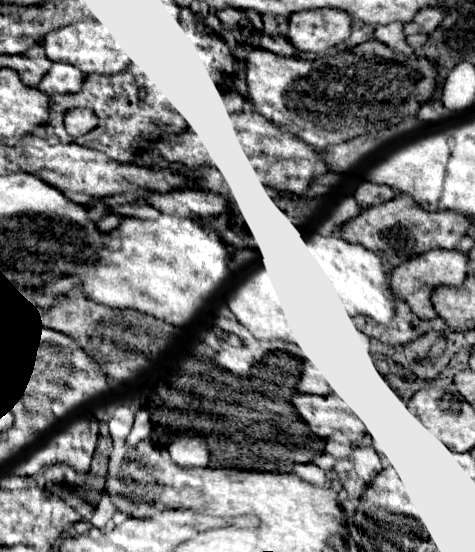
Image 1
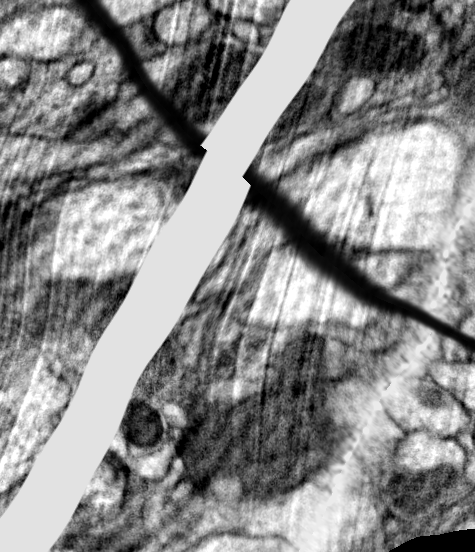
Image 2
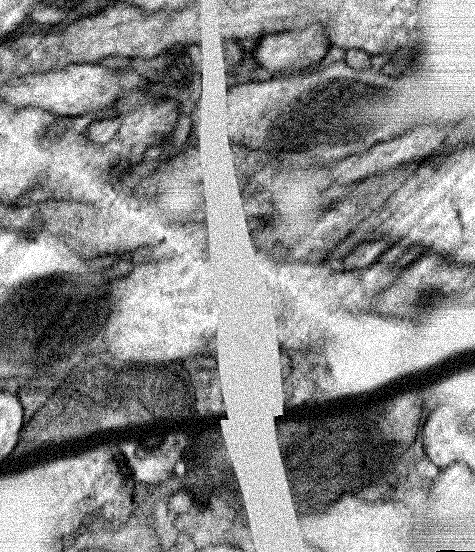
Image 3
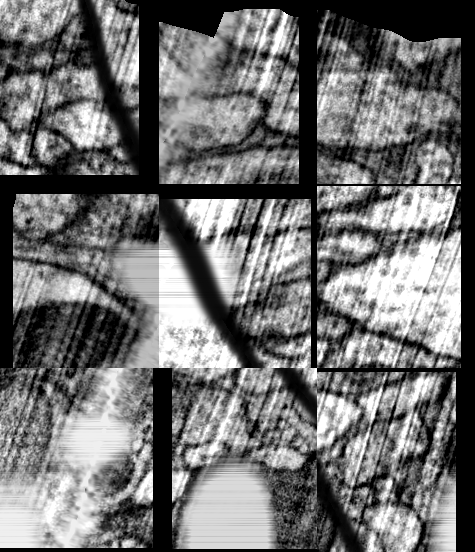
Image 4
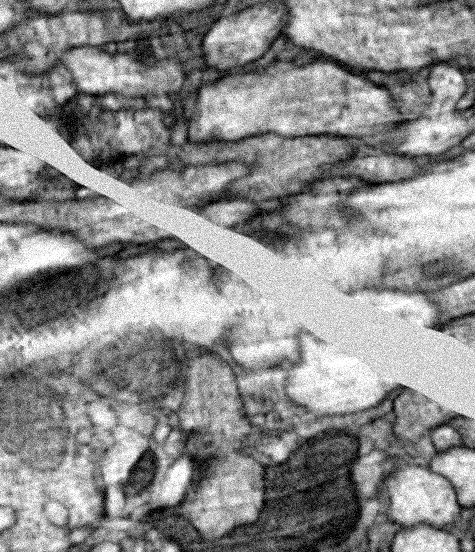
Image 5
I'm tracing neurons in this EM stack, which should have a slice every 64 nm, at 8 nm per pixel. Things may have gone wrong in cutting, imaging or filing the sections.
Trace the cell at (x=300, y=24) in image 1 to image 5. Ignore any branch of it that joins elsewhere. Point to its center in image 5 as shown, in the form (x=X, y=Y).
(x=240, y=36)

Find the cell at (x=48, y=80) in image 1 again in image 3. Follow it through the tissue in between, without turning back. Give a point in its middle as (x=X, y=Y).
(x=28, y=125)

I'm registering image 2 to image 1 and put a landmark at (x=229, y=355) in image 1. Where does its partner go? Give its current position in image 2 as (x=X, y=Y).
(x=242, y=372)

